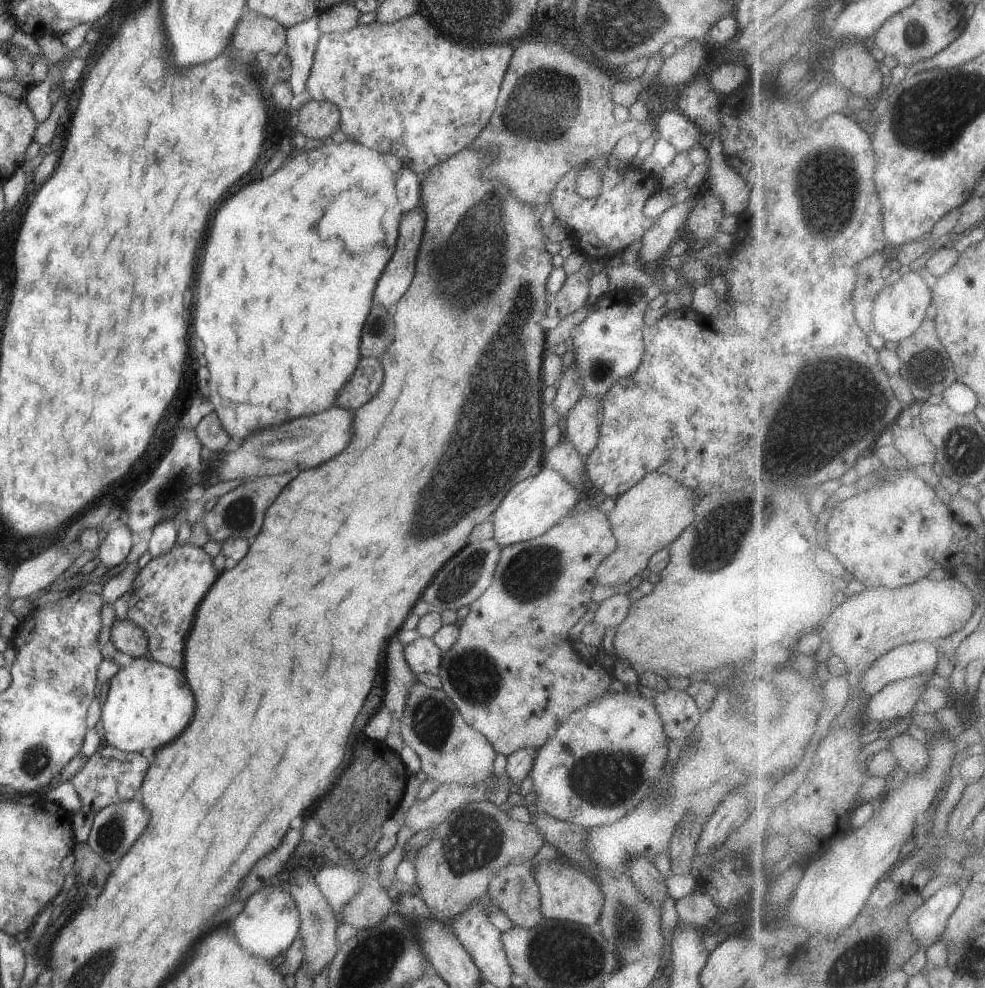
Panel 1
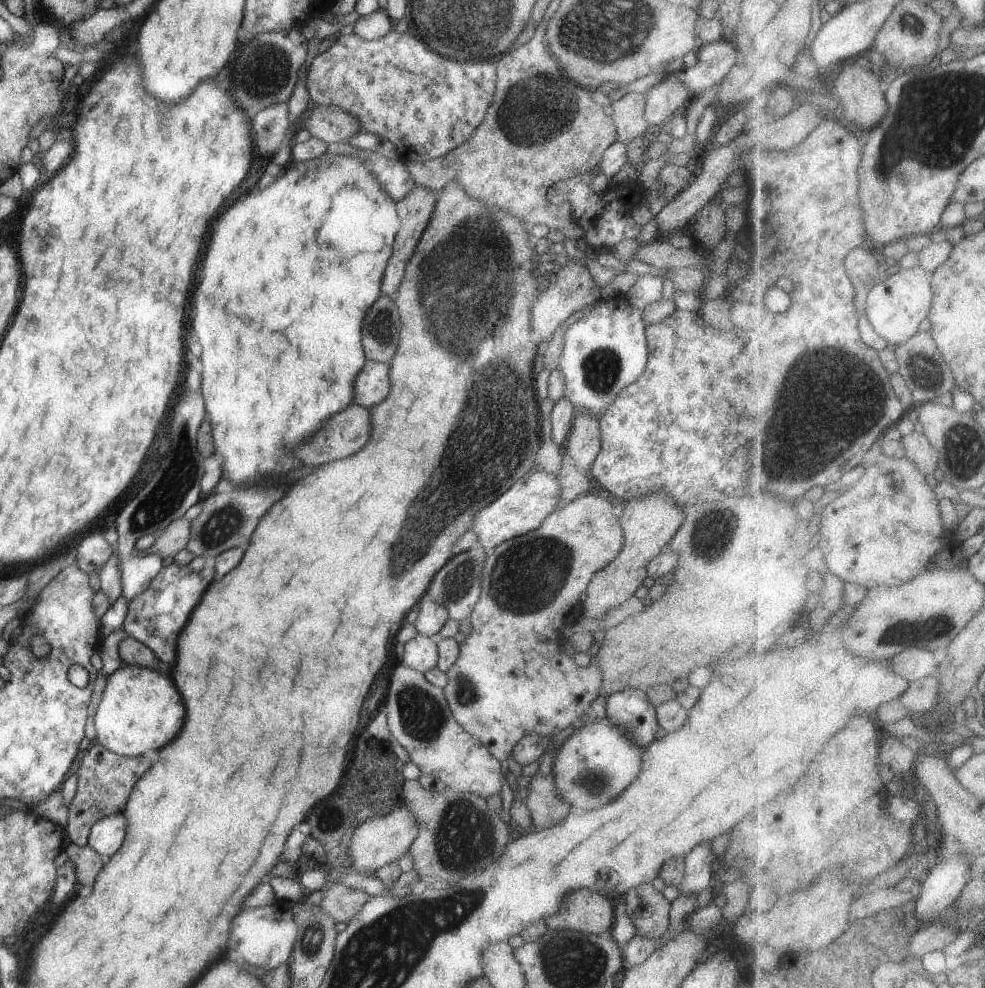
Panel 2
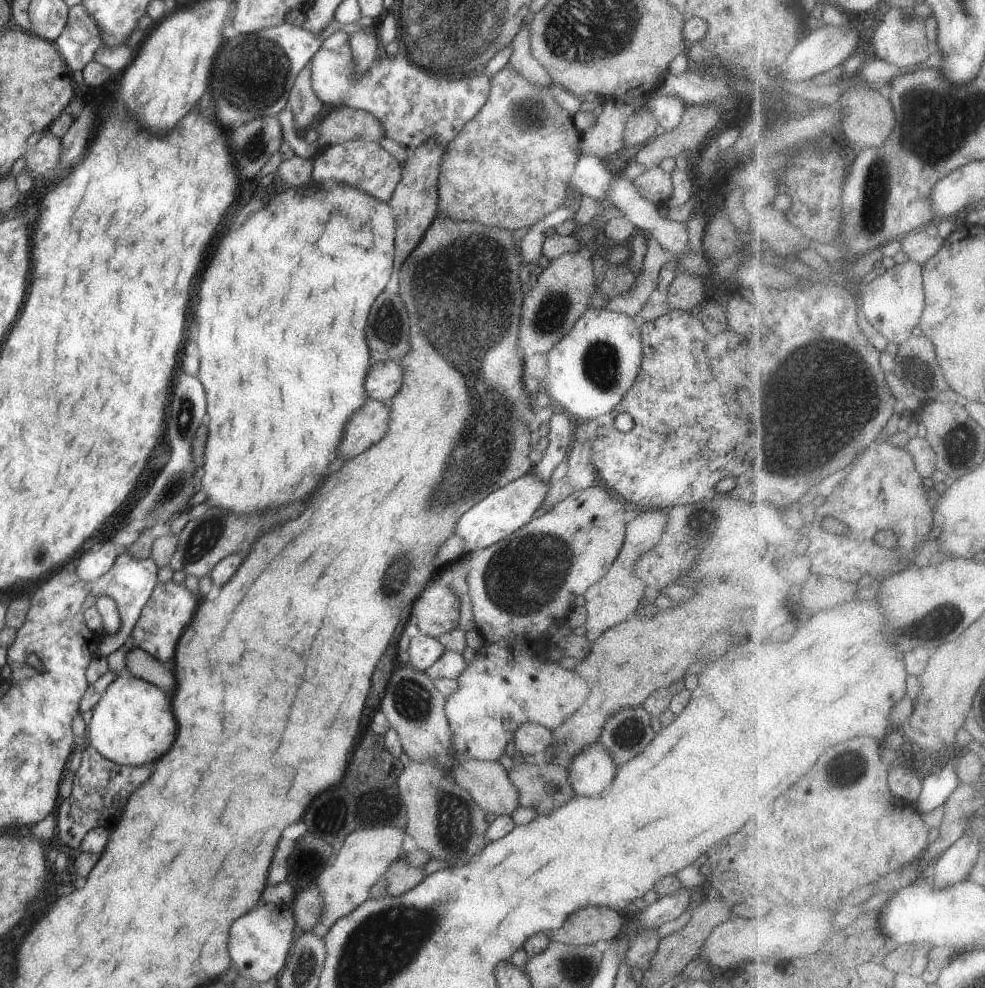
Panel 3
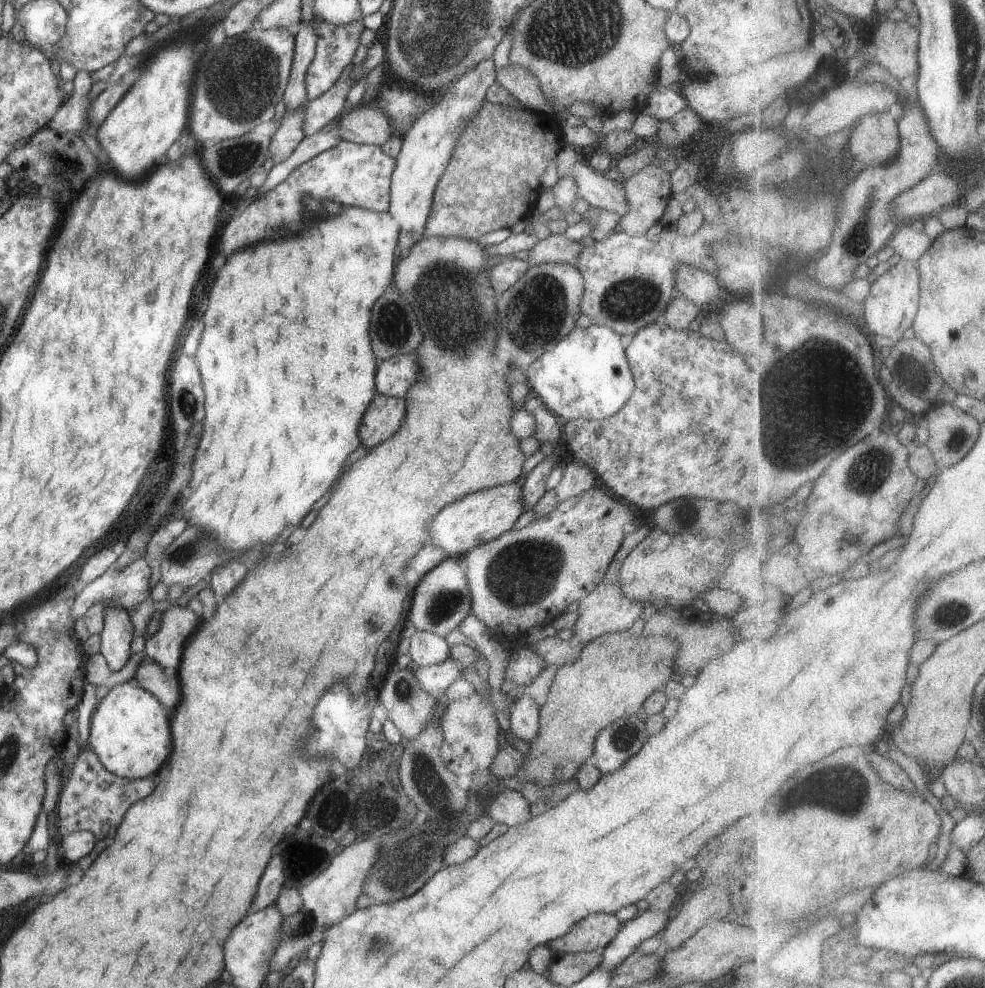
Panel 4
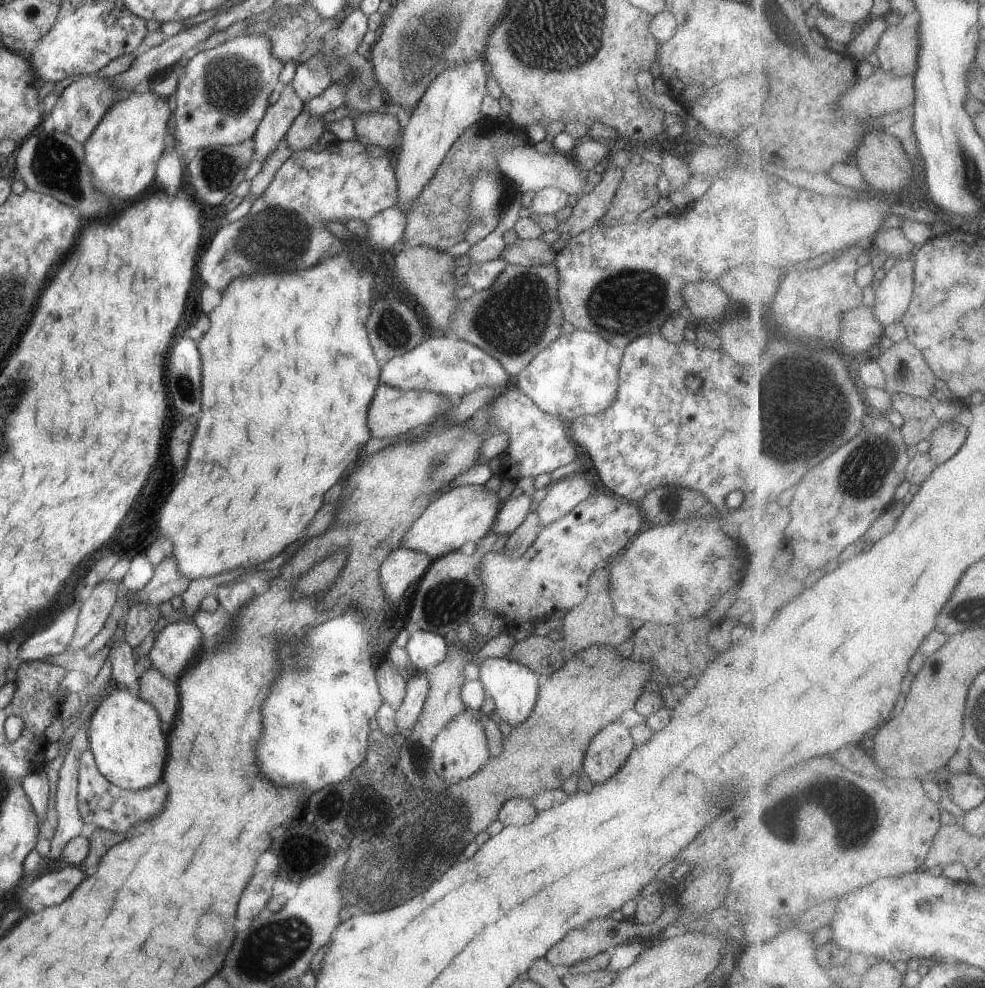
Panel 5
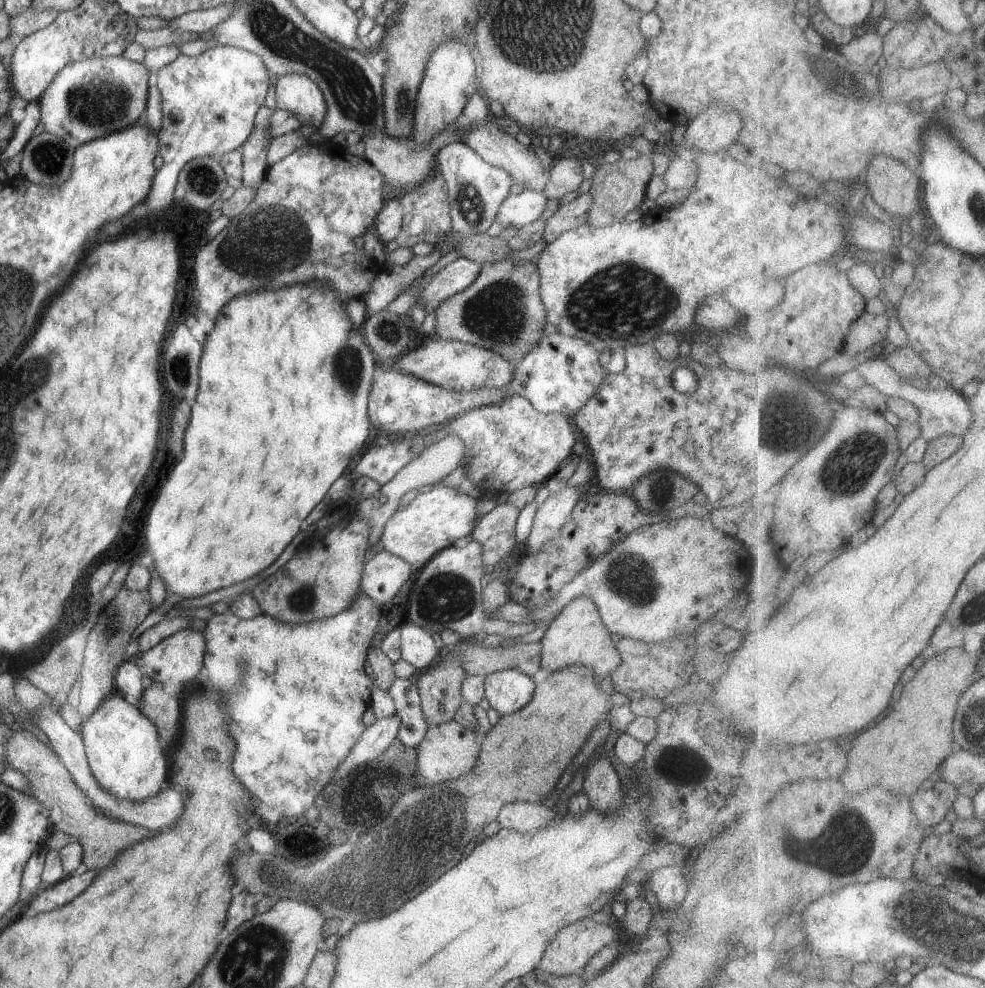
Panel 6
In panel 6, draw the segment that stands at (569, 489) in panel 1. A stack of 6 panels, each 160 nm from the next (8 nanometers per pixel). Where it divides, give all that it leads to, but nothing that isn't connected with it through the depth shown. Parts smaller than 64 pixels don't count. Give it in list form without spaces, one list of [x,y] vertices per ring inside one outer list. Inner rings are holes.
[[[441,484],[423,489],[410,502],[400,503],[386,520],[380,536],[383,550],[406,560],[414,572],[420,570],[440,550],[454,545],[458,538],[472,534],[478,518],[478,497],[478,494],[471,494],[465,488],[444,487]]]

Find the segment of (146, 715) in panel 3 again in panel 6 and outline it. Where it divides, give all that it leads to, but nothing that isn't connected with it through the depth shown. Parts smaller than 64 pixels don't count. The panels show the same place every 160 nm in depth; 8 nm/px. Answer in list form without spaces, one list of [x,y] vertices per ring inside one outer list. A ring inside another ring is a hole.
[[[110,694],[89,717],[79,720],[92,774],[99,785],[113,797],[141,801],[161,791],[160,784],[168,772],[168,760],[160,744],[156,725],[120,694]]]

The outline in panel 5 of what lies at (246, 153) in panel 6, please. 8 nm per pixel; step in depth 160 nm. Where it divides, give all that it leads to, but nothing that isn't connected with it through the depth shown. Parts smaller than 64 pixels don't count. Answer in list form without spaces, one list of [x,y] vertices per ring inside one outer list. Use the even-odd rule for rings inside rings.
[[[293,84],[285,85],[280,97],[271,104],[260,121],[252,140],[255,146],[254,159],[264,161],[265,158],[285,138],[286,131],[303,111],[305,102],[297,95]]]

